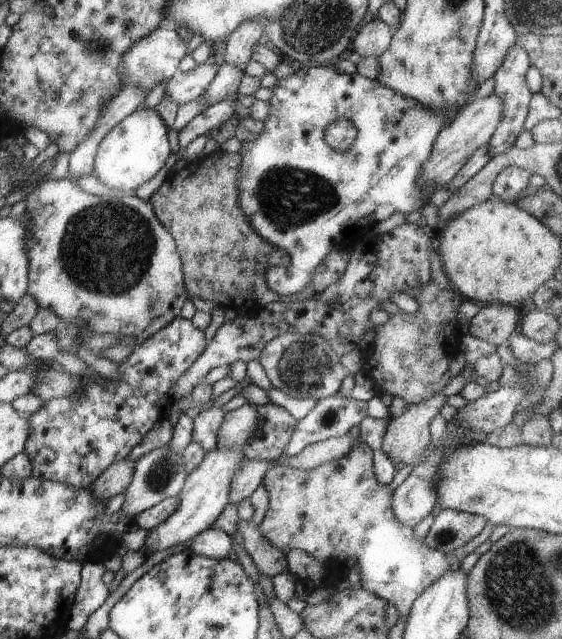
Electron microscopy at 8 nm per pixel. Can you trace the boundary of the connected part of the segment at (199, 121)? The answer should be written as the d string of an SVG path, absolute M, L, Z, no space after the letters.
M224 100L220 103L207 107L200 115L196 115L180 133L180 151L188 147L191 142L201 135L207 135L213 129L220 129L220 126L228 120L237 117L236 100Z

